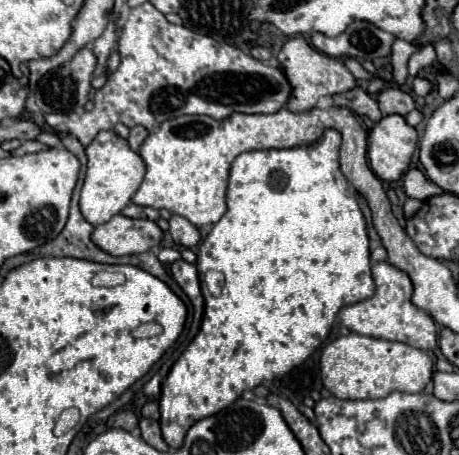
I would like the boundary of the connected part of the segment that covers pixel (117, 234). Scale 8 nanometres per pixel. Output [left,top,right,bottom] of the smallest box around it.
[92,214,164,256]

